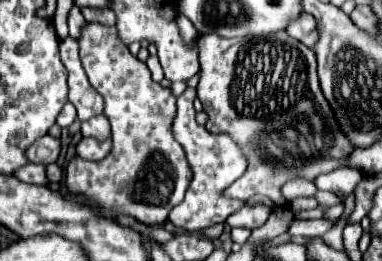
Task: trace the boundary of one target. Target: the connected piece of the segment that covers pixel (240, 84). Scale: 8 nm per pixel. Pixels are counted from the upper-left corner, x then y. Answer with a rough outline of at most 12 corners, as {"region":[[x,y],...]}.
{"region":[[286,31],[200,35],[206,129],[248,155],[224,195],[352,153],[316,55]]}

